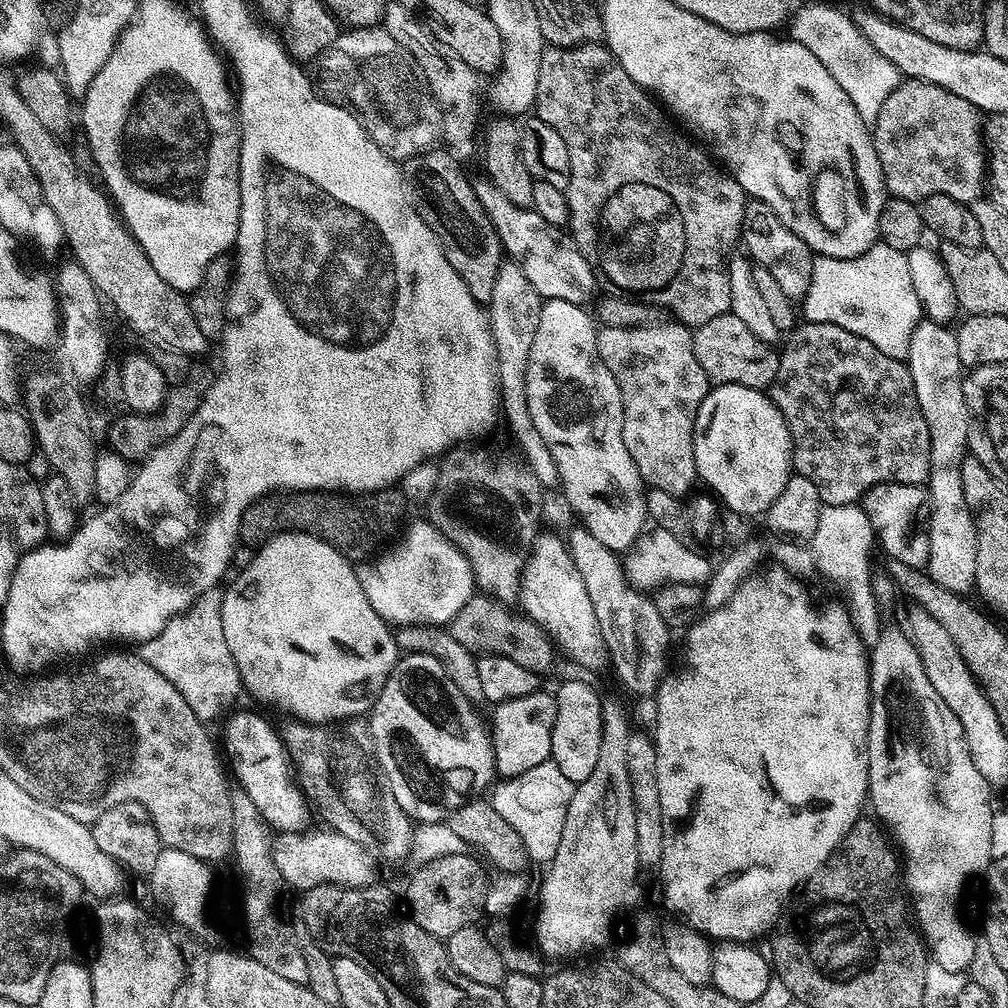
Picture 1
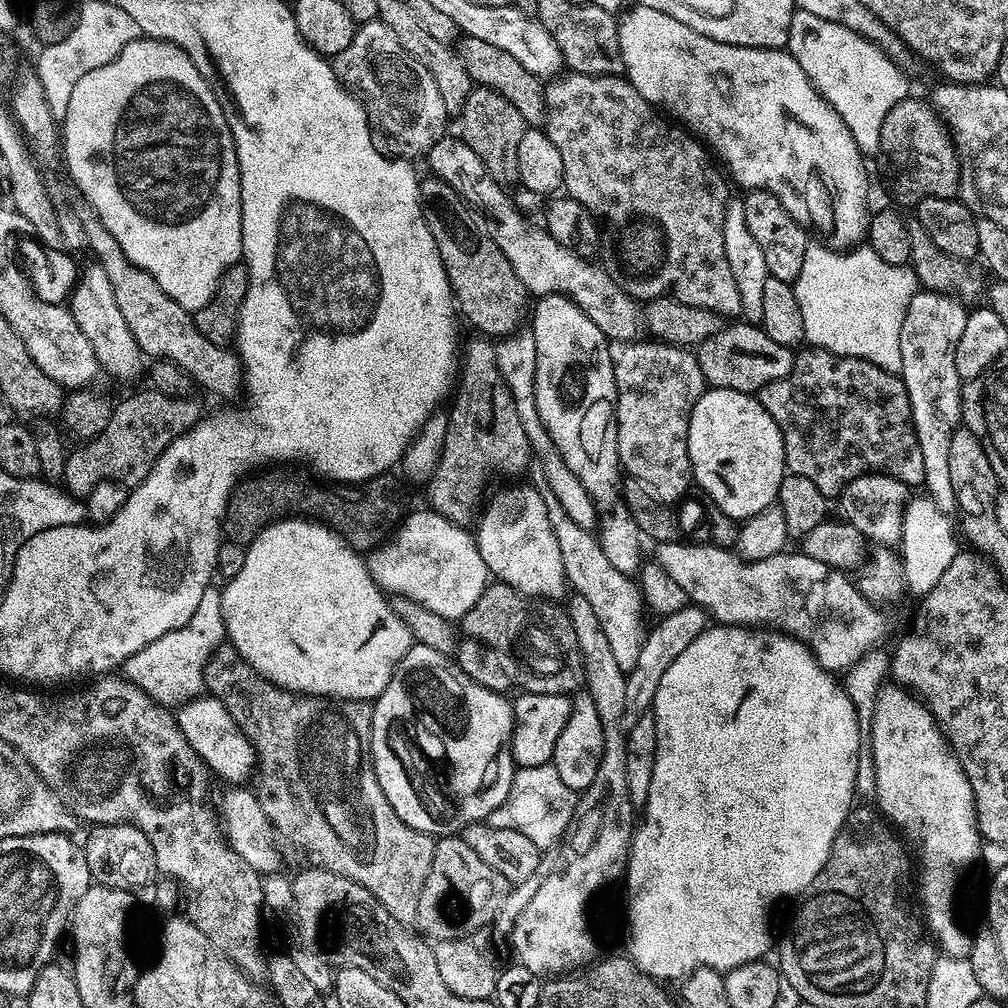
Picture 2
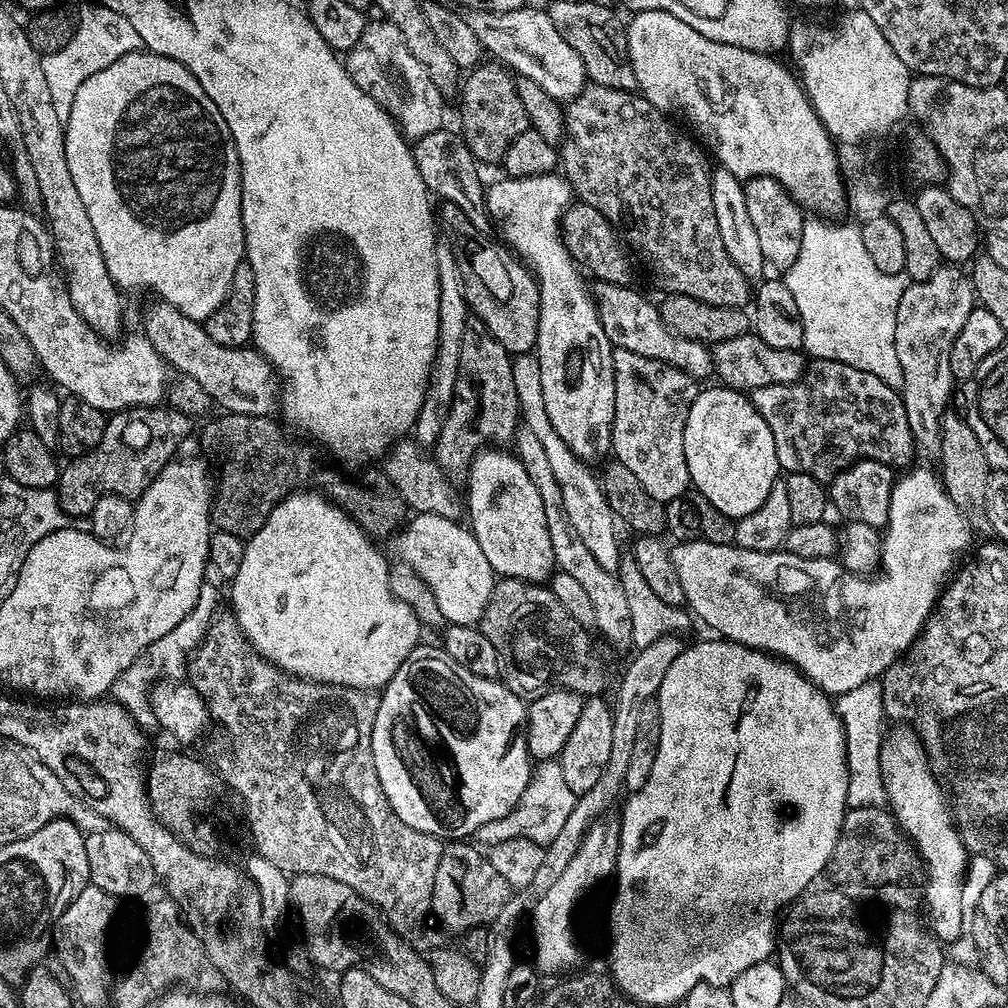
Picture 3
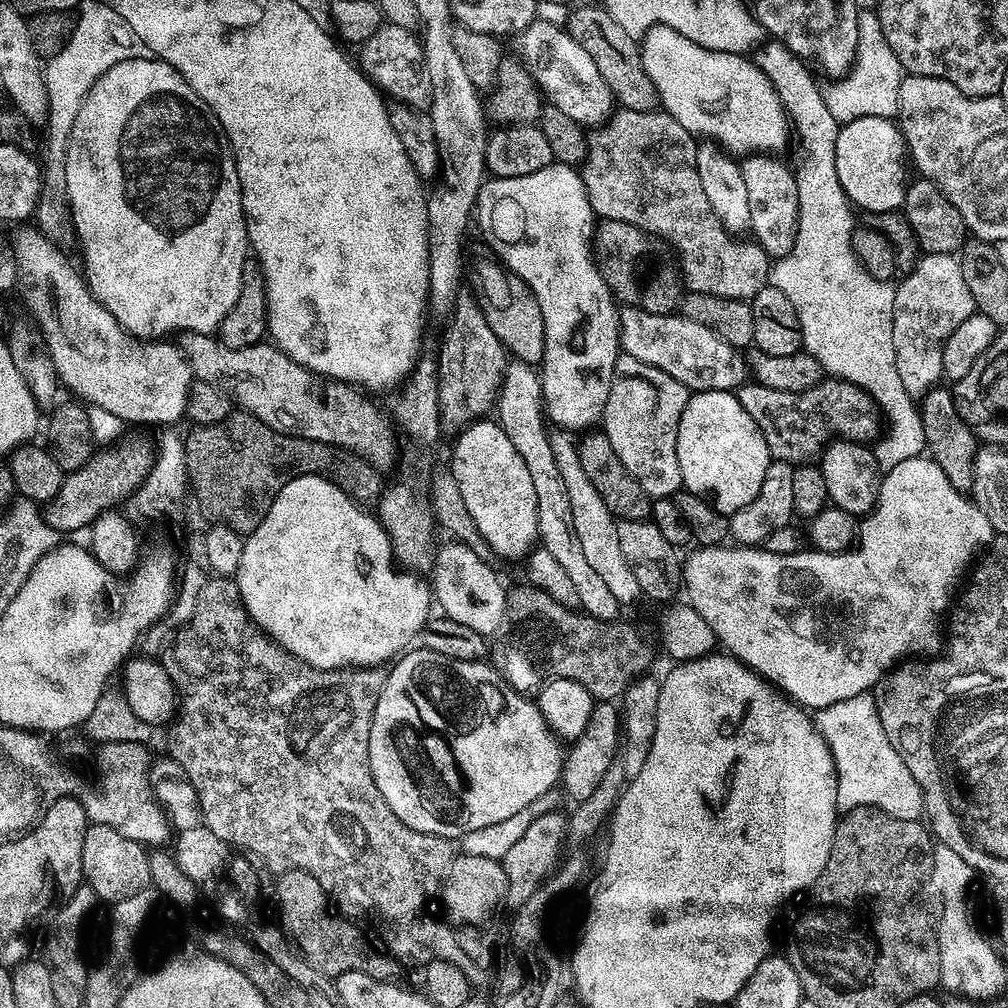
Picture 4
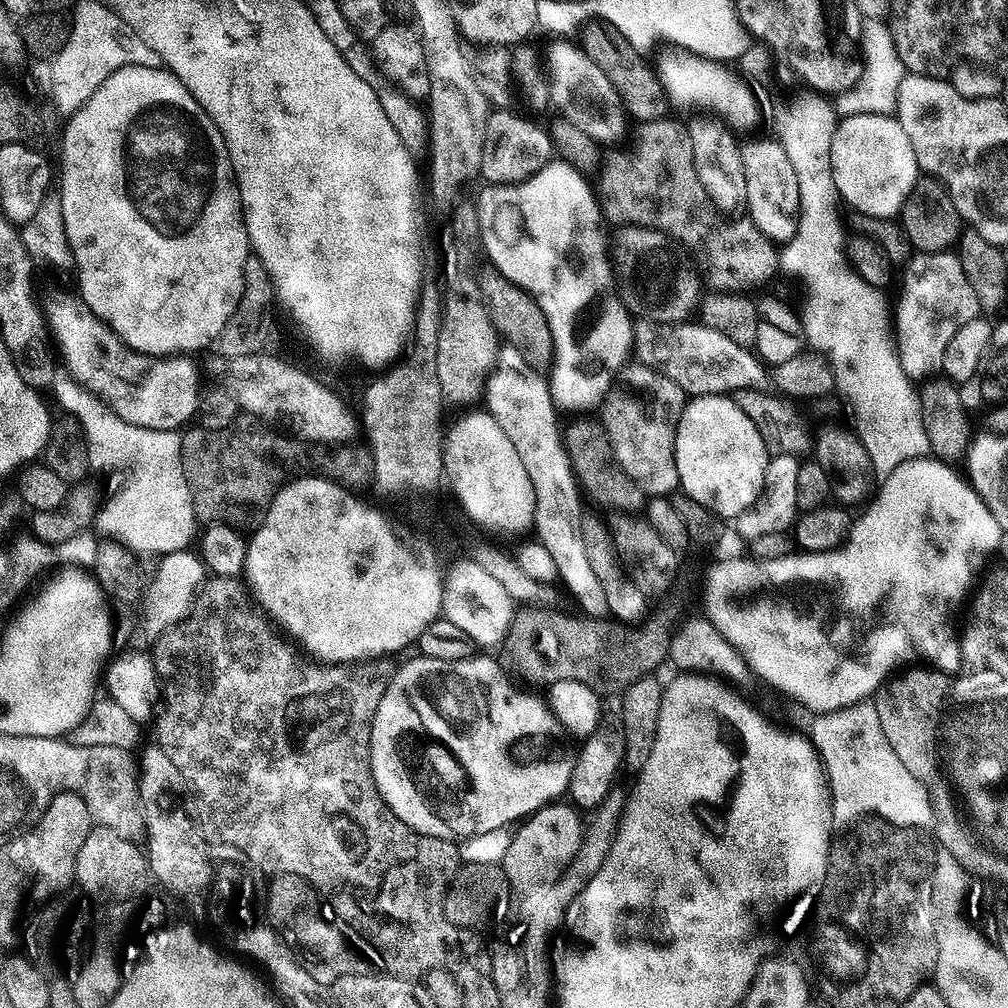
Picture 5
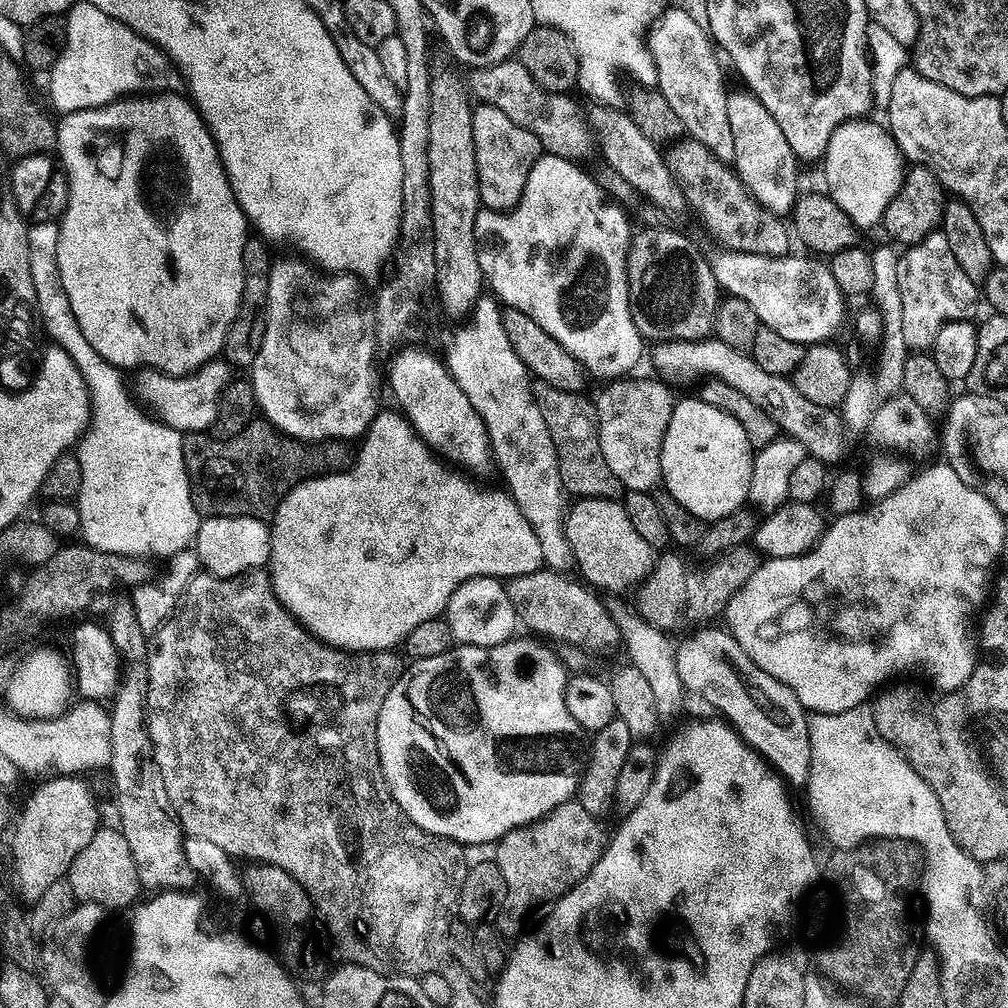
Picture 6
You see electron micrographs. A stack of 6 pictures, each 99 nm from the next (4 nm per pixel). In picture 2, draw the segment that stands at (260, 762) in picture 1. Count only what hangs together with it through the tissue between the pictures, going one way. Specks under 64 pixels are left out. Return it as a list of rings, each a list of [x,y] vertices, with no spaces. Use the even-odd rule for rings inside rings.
[[[204,694],[188,703],[179,705],[178,713],[175,715],[186,740],[190,746],[204,759],[209,773],[213,777],[221,776],[232,786],[240,786],[248,779],[253,779],[254,769],[257,767],[256,750],[252,746],[252,741],[248,739],[231,714],[226,710],[224,701],[217,700],[215,695]]]

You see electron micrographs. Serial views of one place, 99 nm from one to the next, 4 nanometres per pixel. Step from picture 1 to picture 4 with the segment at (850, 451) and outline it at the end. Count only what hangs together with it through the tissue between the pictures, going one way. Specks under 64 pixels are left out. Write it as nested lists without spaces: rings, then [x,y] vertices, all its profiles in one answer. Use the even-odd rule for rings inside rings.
[[[822,378],[810,386],[810,390],[801,392],[774,390],[770,386],[745,382],[735,389],[735,394],[738,402],[742,402],[742,410],[746,410],[758,430],[762,430],[769,457],[793,466],[819,461],[825,448],[835,440],[868,444],[882,432],[880,405],[867,389],[850,380]]]

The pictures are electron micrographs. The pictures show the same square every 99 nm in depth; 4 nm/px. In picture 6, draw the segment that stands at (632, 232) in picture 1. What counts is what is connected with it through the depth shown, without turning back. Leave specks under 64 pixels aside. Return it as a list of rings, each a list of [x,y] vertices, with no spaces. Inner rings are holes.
[[[681,138],[667,149],[666,159],[683,199],[692,203],[693,214],[700,219],[701,226],[721,244],[721,249],[758,256],[789,255],[789,225],[781,217],[767,212],[744,189],[744,183],[735,171],[706,150],[702,142]]]

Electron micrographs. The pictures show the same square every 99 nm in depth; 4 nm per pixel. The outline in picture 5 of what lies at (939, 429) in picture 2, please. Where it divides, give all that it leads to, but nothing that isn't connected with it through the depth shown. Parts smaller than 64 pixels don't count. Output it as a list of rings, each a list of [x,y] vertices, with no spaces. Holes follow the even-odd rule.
[[[955,251],[916,252],[908,257],[902,272],[896,320],[894,316],[894,352],[900,357],[900,365],[908,377],[928,378],[939,369],[950,338],[954,338],[963,324],[977,319],[982,309]]]

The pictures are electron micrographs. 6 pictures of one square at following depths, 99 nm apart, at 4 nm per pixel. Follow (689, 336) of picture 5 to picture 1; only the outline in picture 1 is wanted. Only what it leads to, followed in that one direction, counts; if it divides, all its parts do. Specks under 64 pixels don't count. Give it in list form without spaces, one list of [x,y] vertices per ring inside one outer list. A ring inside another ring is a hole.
[[[480,176],[473,177],[471,184],[475,197],[499,236],[501,249],[519,266],[540,296],[547,300],[571,302],[580,307],[589,305],[598,289],[598,277],[571,235],[561,228],[550,226],[536,211],[515,206],[487,177],[482,176],[482,184]]]

